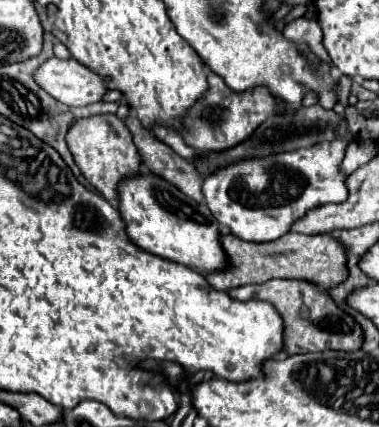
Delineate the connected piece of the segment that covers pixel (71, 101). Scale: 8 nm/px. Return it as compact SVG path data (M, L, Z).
M52 57L44 61L36 69L34 81L40 85L40 89L68 107L96 103L108 91L100 75L90 73L90 69L80 65L76 59L62 61Z

